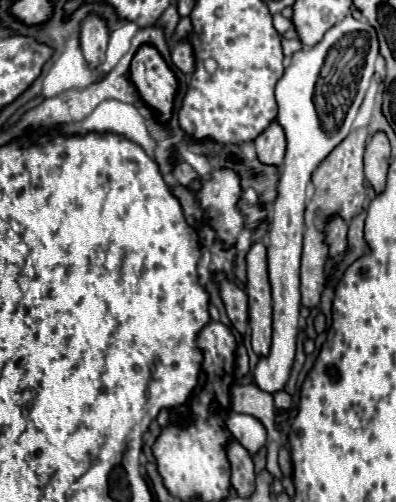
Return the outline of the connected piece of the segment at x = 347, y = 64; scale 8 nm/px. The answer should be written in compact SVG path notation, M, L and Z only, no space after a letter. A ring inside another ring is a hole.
M352 16L344 18L336 26L332 26L324 38L308 48L304 46L300 52L292 56L292 64L284 70L284 76L276 84L276 102L278 102L278 122L282 124L288 140L286 158L282 164L282 178L278 184L278 198L274 202L274 214L268 228L268 246L266 246L266 260L268 260L268 280L272 288L272 304L274 304L274 324L272 324L272 348L266 358L258 362L254 368L254 382L262 392L276 394L288 382L294 350L296 350L296 336L298 336L298 316L300 316L300 254L302 254L302 230L304 230L304 208L306 208L306 188L310 184L312 172L320 166L320 162L350 134L352 122L356 112L364 100L368 90L370 78L374 74L374 62L378 56L378 38L376 30ZM362 42L362 46L354 46Z

